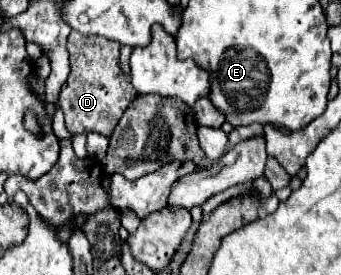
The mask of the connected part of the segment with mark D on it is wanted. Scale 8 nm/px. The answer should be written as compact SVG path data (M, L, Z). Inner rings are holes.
M75 31L69 33L67 49L71 73L61 91L59 103L65 113L65 125L73 135L93 131L109 137L129 103L137 97L131 77L119 67L119 47L119 43L107 41L105 37L83 37Z

